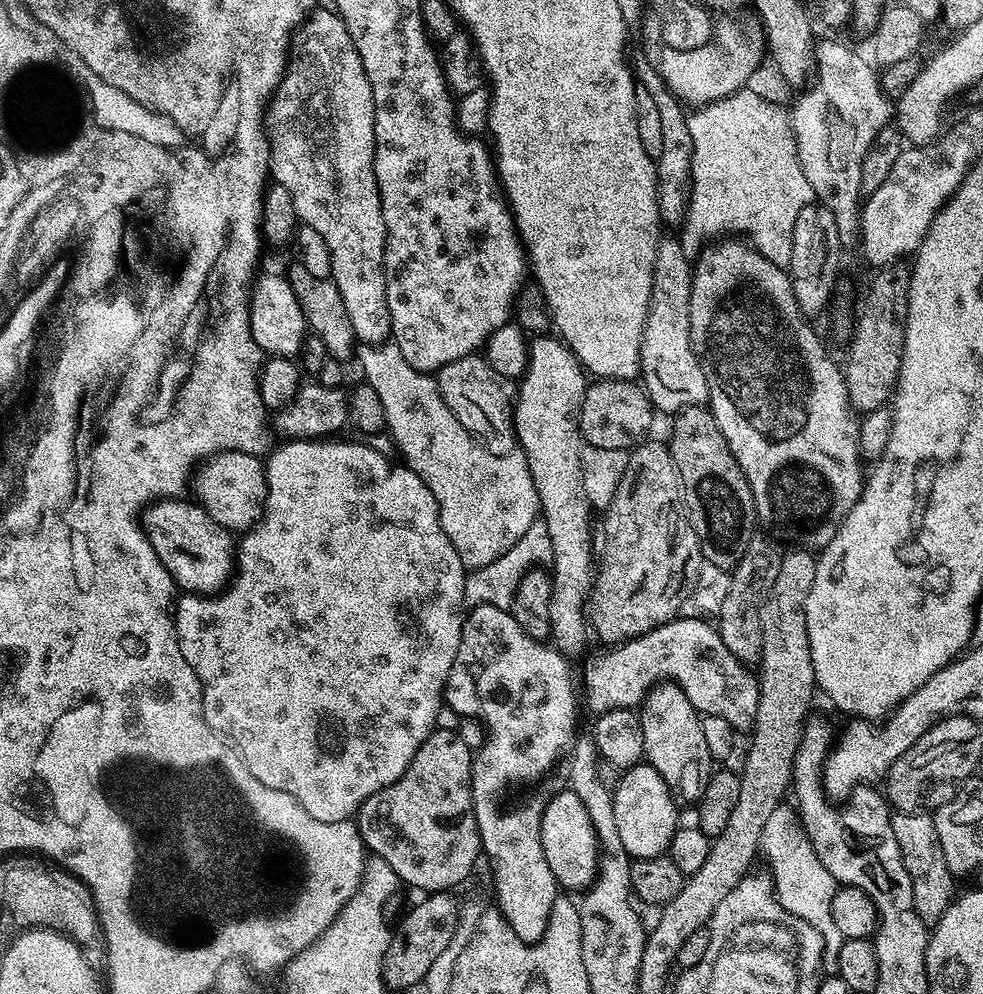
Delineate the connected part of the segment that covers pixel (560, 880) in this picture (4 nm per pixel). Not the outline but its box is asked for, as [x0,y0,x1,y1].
[540,790,598,890]

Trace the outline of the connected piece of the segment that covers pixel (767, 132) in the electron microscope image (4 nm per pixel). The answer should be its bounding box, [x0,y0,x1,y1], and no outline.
[678,90,813,258]

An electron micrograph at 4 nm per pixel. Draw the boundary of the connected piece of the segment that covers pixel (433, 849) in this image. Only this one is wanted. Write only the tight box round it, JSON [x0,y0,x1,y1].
[354,728,482,894]

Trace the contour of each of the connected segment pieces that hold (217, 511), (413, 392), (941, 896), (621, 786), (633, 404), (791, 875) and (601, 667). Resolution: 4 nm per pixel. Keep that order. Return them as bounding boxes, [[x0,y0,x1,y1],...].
[[194,452,268,534],[359,342,540,570],[892,814,958,926],[612,762,678,860],[580,378,654,449],[760,802,845,970],[583,616,760,730]]

